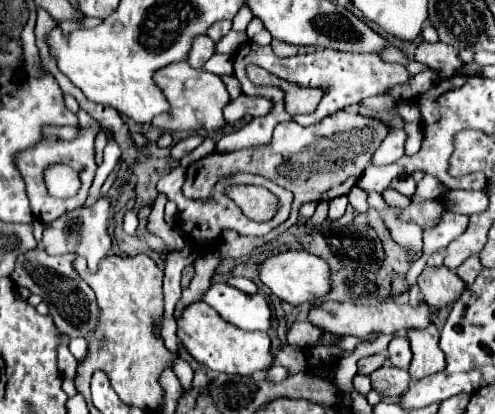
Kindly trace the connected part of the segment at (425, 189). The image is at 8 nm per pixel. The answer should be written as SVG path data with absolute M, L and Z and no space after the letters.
M424 175L424 179L418 183L416 193L418 193L420 197L424 197L424 199L436 199L436 197L442 195L442 185L440 185L440 181L436 181L434 177Z

